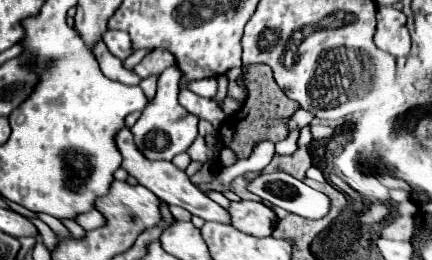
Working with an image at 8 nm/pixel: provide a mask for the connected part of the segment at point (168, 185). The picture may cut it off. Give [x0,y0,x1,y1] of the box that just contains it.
[116,129,232,223]

